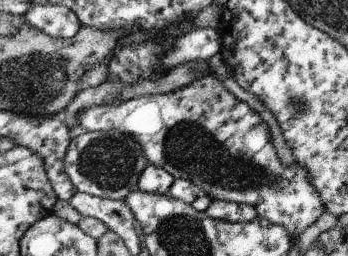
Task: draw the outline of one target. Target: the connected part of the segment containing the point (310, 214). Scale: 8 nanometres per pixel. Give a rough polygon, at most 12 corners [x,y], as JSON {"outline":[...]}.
{"outline":[[215,76],[93,105],[149,165],[298,237],[325,212]]}

